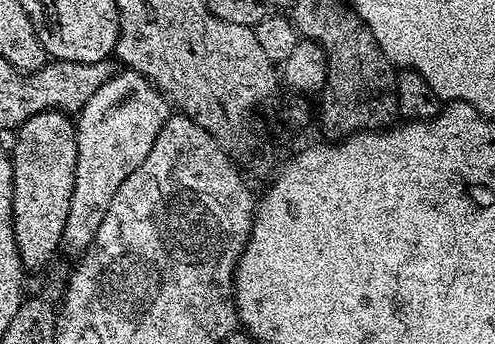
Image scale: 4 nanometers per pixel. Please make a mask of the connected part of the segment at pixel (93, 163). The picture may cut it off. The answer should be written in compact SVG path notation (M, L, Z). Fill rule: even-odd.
M133 69L114 72L112 79L103 83L95 95L76 114L77 130L77 166L75 167L75 191L71 195L71 211L67 211L67 227L63 227L61 249L64 252L81 255L92 246L95 235L99 231L99 223L107 215L107 207L111 207L111 199L115 199L115 191L123 187L123 179L151 155L153 144L161 128L168 123L171 106L164 93L149 78Z

